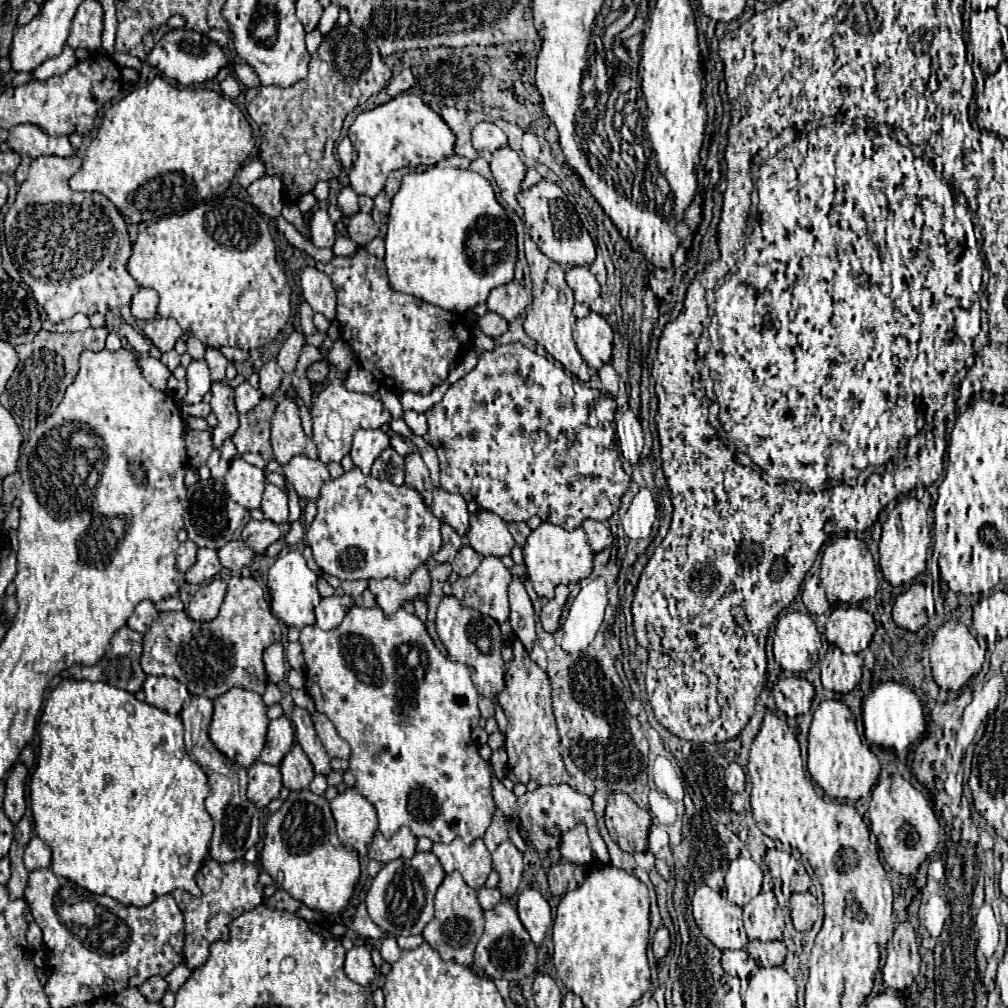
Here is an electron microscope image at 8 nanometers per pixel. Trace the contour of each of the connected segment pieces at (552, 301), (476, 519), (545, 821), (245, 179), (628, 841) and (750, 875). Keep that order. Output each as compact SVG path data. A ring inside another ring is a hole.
M529 234L525 236L525 256L529 262L531 280L533 280L533 306L531 306L531 312L527 314L527 320L523 322L525 332L541 348L545 348L557 362L561 362L569 372L573 372L579 380L589 382L589 378L591 378L589 366L581 358L581 354L575 346L575 340L573 340L575 316L571 314L571 310L573 310L575 300L573 291L569 290L569 286L565 282L565 270L557 262L543 256L543 252L539 252L537 244L529 238Z
M487 510L471 514L467 538L471 548L481 556L501 558L511 554L511 548L515 546L513 536L509 534L507 522Z
M569 784L537 786L537 790L525 792L523 796L517 798L515 818L519 820L519 826L525 828L525 832L527 832L527 842L529 842L537 852L549 852L549 850L559 848L559 844L561 844L561 838L549 834L547 828L555 826L559 832L567 832L567 830L575 828L579 822L583 822L583 824L587 826L587 834L589 834L589 838L591 838L595 862L599 862L599 864L609 864L609 854L607 854L605 840L603 840L603 838L599 836L599 832L597 832L597 818L595 818L593 802L591 802L591 798L589 798L587 794L573 790Z
M251 160L251 162L247 162L243 168L241 168L241 172L239 172L239 184L243 186L243 188L247 188L251 182L255 182L255 180L259 180L261 176L265 176L265 170L263 170L265 166L263 166L263 162L259 162L259 160Z
M611 794L605 810L605 824L611 838L623 852L645 852L651 828L651 814L639 808L627 794Z
M747 848L741 850L739 858L735 858L729 866L729 872L725 876L725 890L729 902L743 904L745 898L753 898L759 894L763 882L763 872L759 864L753 862Z

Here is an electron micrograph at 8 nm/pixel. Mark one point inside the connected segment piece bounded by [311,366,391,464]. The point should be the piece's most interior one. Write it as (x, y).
(337, 413)

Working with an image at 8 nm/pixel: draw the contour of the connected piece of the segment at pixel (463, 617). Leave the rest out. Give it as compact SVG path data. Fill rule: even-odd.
M443 596L439 608L437 608L437 634L447 648L449 660L461 662L469 666L473 684L477 692L485 698L495 698L505 688L505 668L503 668L503 634L499 630L499 624L491 620L489 616L483 616L481 612L475 612L471 608L461 608L459 600L455 596Z

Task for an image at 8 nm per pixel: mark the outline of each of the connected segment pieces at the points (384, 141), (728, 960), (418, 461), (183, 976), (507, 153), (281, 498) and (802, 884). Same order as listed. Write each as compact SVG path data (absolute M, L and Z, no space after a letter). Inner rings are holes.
M399 94L389 102L361 112L349 128L349 140L355 148L355 162L349 170L351 188L357 194L375 198L383 186L389 172L405 166L435 166L443 158L453 154L455 134L445 124L445 120L433 112L415 94Z
M725 950L721 958L723 970L731 976L737 976L741 981L741 988L746 989L749 983L751 972L757 968L755 960L747 954L747 950Z
M409 452L405 456L405 484L419 490L427 504L433 500L433 486L429 480L429 468L425 466L419 452Z
M175 966L167 976L165 976L165 980L167 980L167 990L171 990L171 992L177 992L181 986L183 986L183 982L187 980L191 976L191 970L187 968L187 966Z
M509 146L499 148L491 158L491 172L497 186L501 188L503 200L523 218L523 208L517 204L517 194L521 192L521 182L525 178L527 166L519 158L519 154Z
M275 484L265 486L265 494L261 500L261 510L267 520L275 524L285 524L289 510L287 510L287 494L279 490Z
M776 848L768 849L765 855L765 862L771 875L781 876L783 892L785 894L803 894L810 892L811 878L804 866L784 851Z

